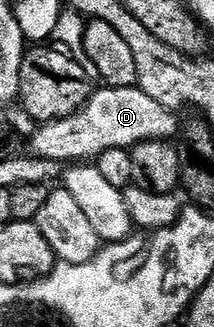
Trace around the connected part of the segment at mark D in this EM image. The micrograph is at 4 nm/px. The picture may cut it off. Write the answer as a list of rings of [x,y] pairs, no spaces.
[[[100,86],[91,98],[72,116],[41,123],[32,136],[31,155],[50,158],[61,164],[92,162],[106,150],[127,148],[131,150],[144,140],[172,140],[181,131],[181,121],[173,109],[161,106],[148,97],[138,86],[135,88],[109,88]]]

